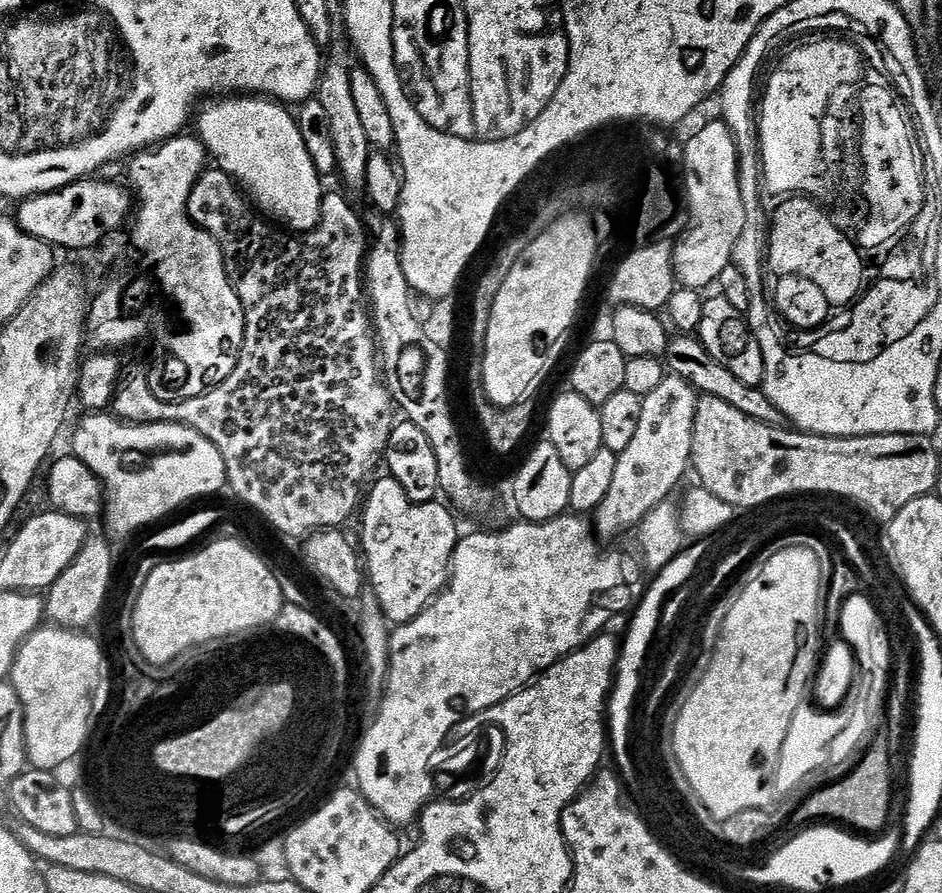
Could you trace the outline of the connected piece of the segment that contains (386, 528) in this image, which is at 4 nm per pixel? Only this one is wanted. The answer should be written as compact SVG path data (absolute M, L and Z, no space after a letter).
M381 475L382 478L373 486L369 487L366 492L366 499L362 504L362 514L364 510L364 529L361 530L360 536L364 539L364 548L362 544L362 560L366 565L366 576L370 581L370 591L376 596L377 602L380 603L381 610L384 611L385 618L392 626L399 626L401 624L408 624L414 618L418 618L418 614L422 614L424 609L444 591L452 570L452 555L456 549L456 542L458 539L458 531L456 532L456 520L452 517L454 514L451 507L443 508L440 502L433 502L430 504L415 504L413 500L408 498L406 490L402 490L402 486L398 486L398 482L390 475Z

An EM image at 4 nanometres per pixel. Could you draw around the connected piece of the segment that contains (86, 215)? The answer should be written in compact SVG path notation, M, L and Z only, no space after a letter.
M85 178L76 184L19 201L14 219L20 229L39 240L45 240L53 249L85 248L91 250L101 239L116 234L129 223L134 212L134 196L127 187L103 178Z

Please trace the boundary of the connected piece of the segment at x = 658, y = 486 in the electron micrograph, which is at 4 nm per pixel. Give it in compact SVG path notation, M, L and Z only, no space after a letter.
M671 374L665 375L664 380L654 390L650 390L650 394L644 397L644 405L642 406L642 418L638 422L638 431L635 432L634 438L630 442L630 446L626 446L626 450L622 450L618 454L618 467L614 469L614 482L610 485L610 494L606 494L606 498L601 504L596 507L594 513L594 532L597 537L603 536L620 536L623 532L628 532L639 526L646 518L646 514L650 514L662 503L669 499L668 496L680 484L680 479L684 475L689 475L690 465L692 462L692 435L694 434L694 418L696 417L696 402L698 393L692 385L685 382L681 376L674 376Z

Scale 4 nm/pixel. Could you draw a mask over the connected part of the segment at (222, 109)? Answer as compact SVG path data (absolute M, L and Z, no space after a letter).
M228 94L208 103L212 102L213 104L208 104L201 110L200 117L198 112L194 120L195 135L199 136L204 144L211 163L235 180L245 197L269 221L275 222L281 229L292 234L311 232L320 221L326 188L320 185L321 174L306 151L306 142L302 142L295 115L283 103L260 94Z

